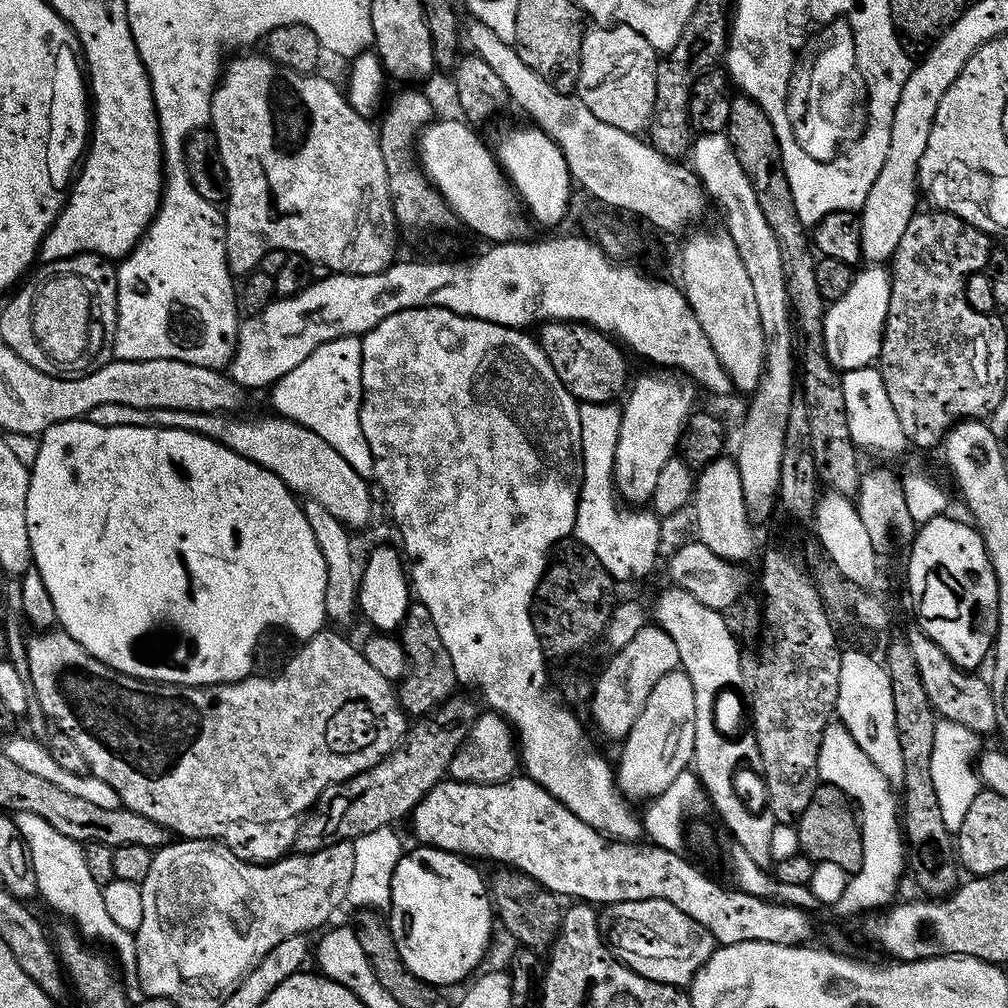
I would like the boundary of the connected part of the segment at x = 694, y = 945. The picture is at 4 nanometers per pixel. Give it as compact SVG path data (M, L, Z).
M639 900L638 902L622 902L611 905L607 909L606 936L611 947L618 953L627 968L650 978L654 982L666 982L677 986L691 985L696 971L712 956L714 941L712 936L694 918L686 918L678 906L670 906L665 900Z

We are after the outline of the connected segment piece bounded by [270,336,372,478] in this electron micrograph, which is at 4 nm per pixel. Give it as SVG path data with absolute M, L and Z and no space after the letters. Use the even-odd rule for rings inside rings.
M360 336L338 337L333 341L326 341L325 344L318 346L308 358L299 362L298 366L295 366L289 373L271 385L270 393L272 392L272 404L276 407L273 409L279 415L314 430L314 434L318 434L318 438L326 438L326 442L330 442L330 446L334 446L334 450L338 450L338 454L342 454L342 458L346 458L346 462L350 462L350 466L354 466L354 470L358 470L360 476L368 478L372 476L372 455L370 454L370 446L366 442L366 434L362 434L362 422L360 421L360 399L362 398L362 346L360 342Z

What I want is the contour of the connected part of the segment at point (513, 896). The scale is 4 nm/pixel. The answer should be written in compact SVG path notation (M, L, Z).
M500 868L490 878L490 898L500 920L507 932L523 947L529 948L539 954L547 953L560 930L563 909L561 901L555 893L544 889L542 885L516 869Z

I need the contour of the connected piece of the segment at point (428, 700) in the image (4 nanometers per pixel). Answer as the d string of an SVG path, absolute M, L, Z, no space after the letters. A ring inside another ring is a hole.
M409 603L408 615L398 629L398 639L410 661L410 671L398 684L400 706L409 717L423 718L457 691L454 662L450 654L446 654L446 646L442 646L442 637L438 635L438 626L434 626L430 610L422 603Z

